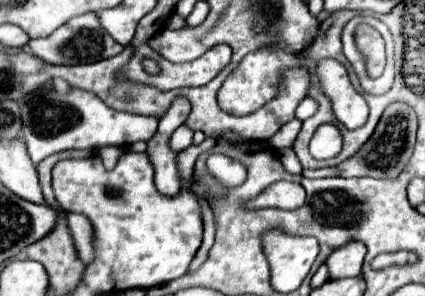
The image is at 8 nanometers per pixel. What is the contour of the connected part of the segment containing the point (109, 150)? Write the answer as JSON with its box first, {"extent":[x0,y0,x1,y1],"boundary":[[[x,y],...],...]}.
{"extent":[98,147,124,169],"boundary":[[[100,147],[100,151],[98,151],[104,167],[108,167],[108,169],[112,169],[116,165],[116,161],[122,153],[124,153],[124,147]]]}

